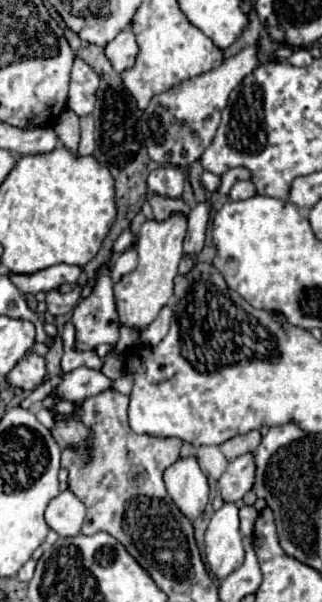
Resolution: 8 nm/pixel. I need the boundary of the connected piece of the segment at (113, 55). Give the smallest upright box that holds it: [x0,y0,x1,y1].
[106,27,138,73]

